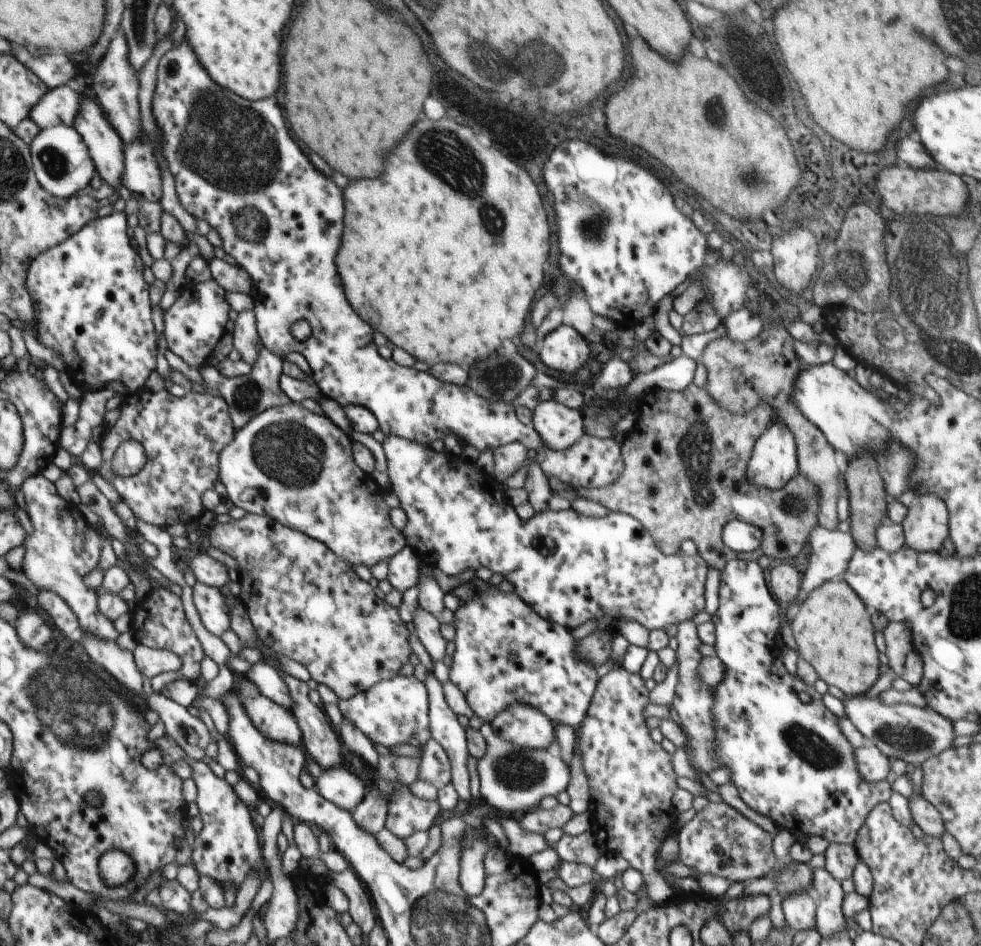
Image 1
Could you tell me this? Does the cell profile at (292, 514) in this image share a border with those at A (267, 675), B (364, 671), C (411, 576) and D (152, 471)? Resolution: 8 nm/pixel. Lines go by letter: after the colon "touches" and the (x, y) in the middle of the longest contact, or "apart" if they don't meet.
A: apart
B: touches (304, 534)
C: touches (398, 551)
D: touches (220, 452)

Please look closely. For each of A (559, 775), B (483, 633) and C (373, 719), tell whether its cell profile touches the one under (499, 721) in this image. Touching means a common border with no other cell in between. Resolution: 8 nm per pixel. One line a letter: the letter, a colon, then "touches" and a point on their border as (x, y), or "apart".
A: touches (517, 744)
B: touches (527, 704)
C: apart

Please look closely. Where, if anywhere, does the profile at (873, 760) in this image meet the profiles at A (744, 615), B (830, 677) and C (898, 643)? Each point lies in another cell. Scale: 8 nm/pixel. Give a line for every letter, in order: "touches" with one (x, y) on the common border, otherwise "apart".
A: touches (861, 774)
B: apart
C: apart

